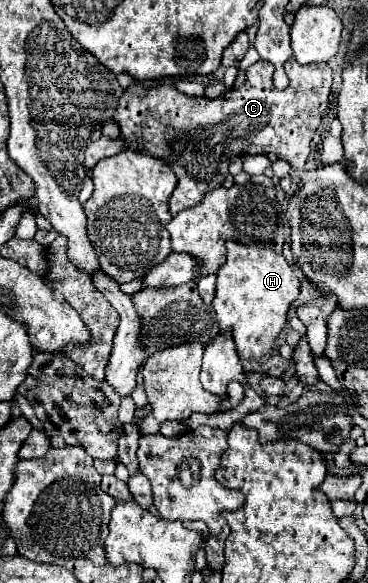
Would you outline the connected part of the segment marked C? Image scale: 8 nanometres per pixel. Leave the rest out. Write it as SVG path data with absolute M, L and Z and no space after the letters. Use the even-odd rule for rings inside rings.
M288 59L284 65L284 71L290 79L290 85L286 89L276 89L272 83L274 75L274 65L266 61L258 61L256 65L248 67L246 71L246 83L234 89L228 89L224 95L216 99L208 97L190 97L180 93L174 85L160 85L160 87L142 87L140 83L130 85L124 95L118 101L118 107L112 115L112 121L120 127L120 137L124 139L126 147L132 151L146 151L162 159L166 165L172 167L172 171L178 177L178 187L174 189L170 197L170 213L176 215L178 211L198 205L206 193L214 191L216 187L222 185L224 175L228 173L228 165L234 159L230 153L230 145L234 141L252 141L254 151L254 141L256 141L256 153L258 155L268 155L274 153L278 159L290 163L294 169L302 169L308 155L310 155L310 141L314 131L320 125L322 115L328 109L328 95L332 89L332 69L328 63L310 63L310 65L300 65L294 59Z

